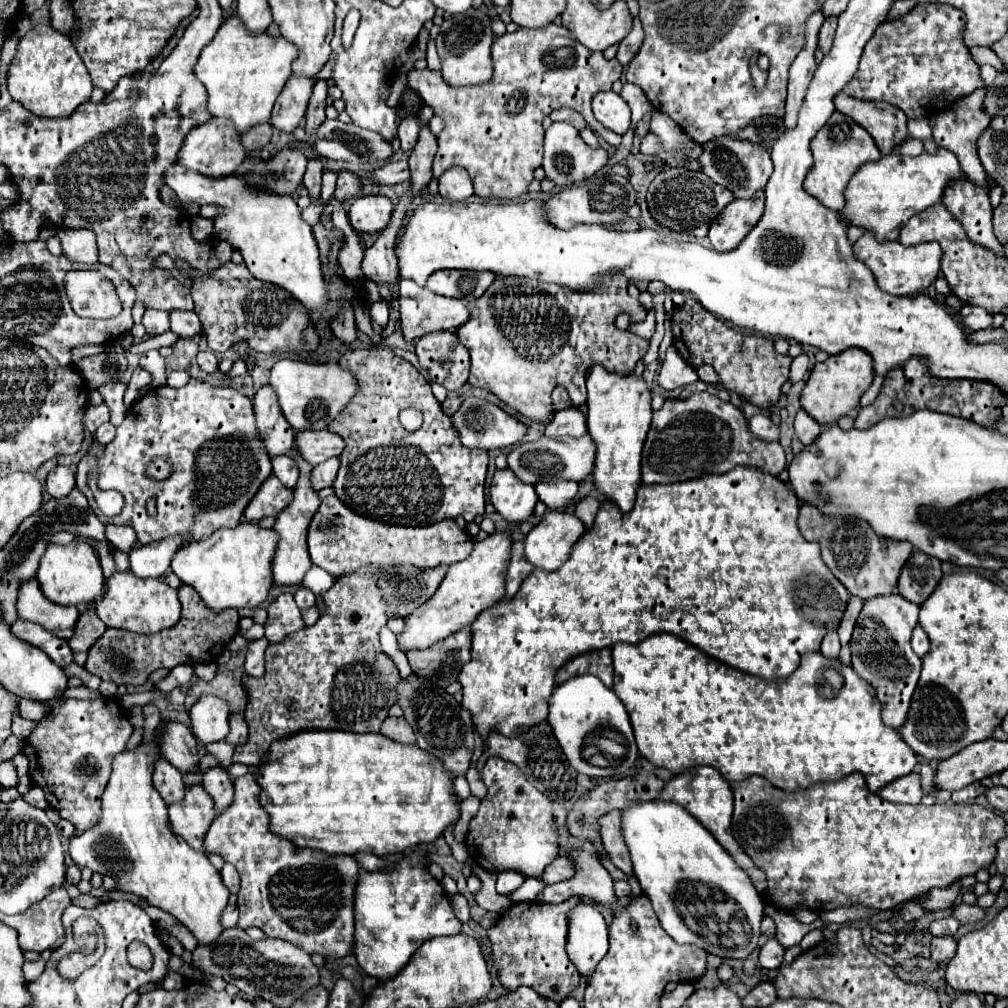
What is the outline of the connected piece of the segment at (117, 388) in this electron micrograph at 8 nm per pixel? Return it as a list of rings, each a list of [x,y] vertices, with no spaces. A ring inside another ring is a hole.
[[[107,382],[97,388],[97,392],[103,396],[103,402],[109,406],[110,422],[119,426],[125,419],[124,394],[127,390],[125,382]]]

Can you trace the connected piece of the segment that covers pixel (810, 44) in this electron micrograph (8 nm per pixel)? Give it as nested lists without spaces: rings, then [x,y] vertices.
[[[821,8],[817,12],[813,12],[807,22],[805,22],[805,44],[801,48],[801,52],[797,54],[795,62],[791,64],[789,70],[789,86],[787,86],[787,112],[785,112],[785,126],[793,128],[797,122],[797,112],[801,108],[803,102],[803,94],[807,90],[807,84],[813,78],[813,72],[817,68],[815,62],[815,50],[817,50],[817,34],[819,28],[823,24],[823,12]]]

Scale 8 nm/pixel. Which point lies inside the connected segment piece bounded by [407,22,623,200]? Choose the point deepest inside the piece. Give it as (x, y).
(494, 131)

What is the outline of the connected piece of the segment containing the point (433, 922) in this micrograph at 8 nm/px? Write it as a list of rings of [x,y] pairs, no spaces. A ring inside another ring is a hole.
[[[413,852],[405,860],[401,860],[395,872],[361,872],[359,886],[355,894],[355,946],[353,952],[357,956],[359,966],[367,974],[375,974],[377,980],[387,982],[401,972],[401,968],[409,962],[413,952],[429,938],[435,936],[451,936],[461,932],[461,922],[455,918],[451,902],[443,890],[443,886],[427,872],[427,864],[419,862],[421,852]]]

